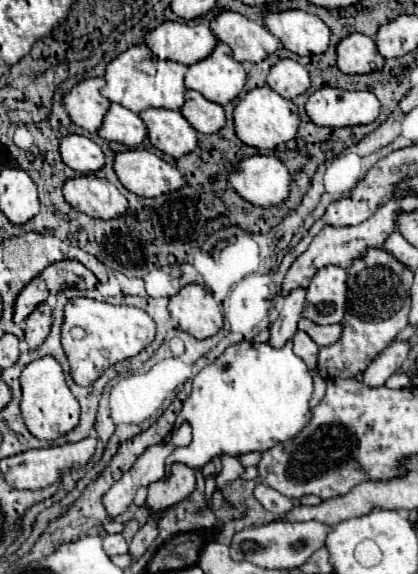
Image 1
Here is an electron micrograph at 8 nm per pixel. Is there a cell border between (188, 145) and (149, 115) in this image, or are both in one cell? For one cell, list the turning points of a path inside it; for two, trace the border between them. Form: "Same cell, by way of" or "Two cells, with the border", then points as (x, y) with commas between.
Same cell, by way of (183, 140)

